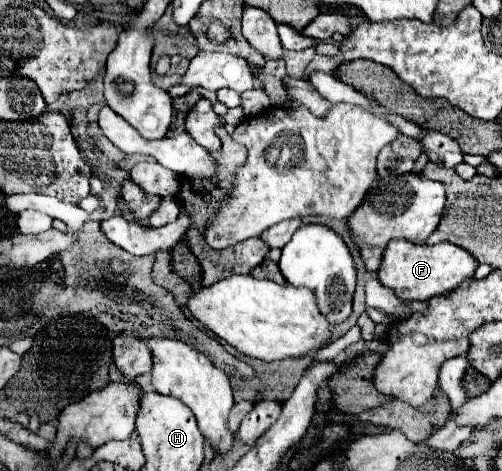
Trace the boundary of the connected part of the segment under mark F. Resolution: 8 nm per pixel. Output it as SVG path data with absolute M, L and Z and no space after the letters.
M391 240L383 252L377 278L383 286L391 288L401 300L431 300L437 294L455 290L463 280L471 278L477 270L477 260L459 246L453 244L435 244L435 246L417 246L405 240Z

